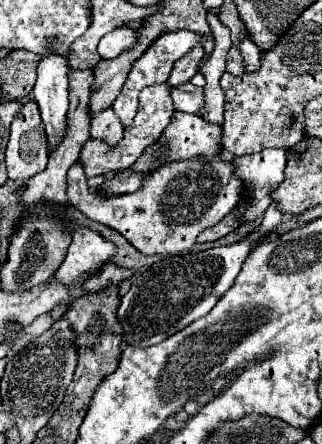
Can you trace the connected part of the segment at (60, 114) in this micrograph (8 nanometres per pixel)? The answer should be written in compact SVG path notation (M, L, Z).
M56 53L42 55L38 65L38 79L32 89L32 99L38 103L50 151L60 145L66 133L68 71L70 67L66 57Z

